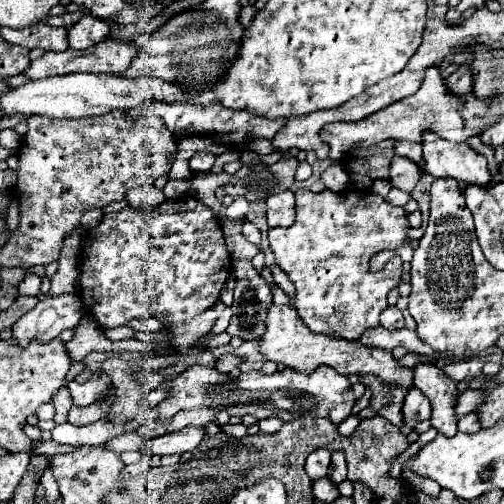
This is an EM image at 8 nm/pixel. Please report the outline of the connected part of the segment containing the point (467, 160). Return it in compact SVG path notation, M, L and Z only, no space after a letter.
M425 130L421 136L423 166L433 178L451 176L467 184L489 184L491 176L487 170L485 156L471 150L467 144L455 144L439 138L435 132Z

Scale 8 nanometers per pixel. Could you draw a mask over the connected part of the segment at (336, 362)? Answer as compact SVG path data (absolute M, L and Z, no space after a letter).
M273 304L267 310L265 332L259 338L259 352L263 354L265 360L277 362L277 364L281 362L283 366L295 368L299 372L311 372L319 364L327 364L345 376L347 374L375 374L381 380L397 382L407 388L411 388L411 382L413 382L413 370L399 366L389 350L377 350L377 348L369 348L363 344L343 340L343 338L315 334L299 320L299 316L295 316L295 308L291 308L291 306L275 306Z

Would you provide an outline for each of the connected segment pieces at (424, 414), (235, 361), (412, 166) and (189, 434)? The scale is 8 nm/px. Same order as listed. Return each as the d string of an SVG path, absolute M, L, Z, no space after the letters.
M417 388L409 390L403 402L403 418L405 418L405 426L409 428L415 428L417 422L431 418L431 404L421 390Z
M223 354L223 356L219 356L217 360L215 360L215 368L219 370L219 372L223 372L223 374L229 374L235 366L239 366L239 358L235 356L235 354Z
M395 156L391 160L391 186L403 190L403 192L411 192L417 184L421 176L421 168L413 162L413 160L407 160L407 158L401 158L401 156Z
M187 426L183 430L169 432L153 440L147 440L145 448L141 448L139 452L143 454L183 454L183 452L195 450L201 440L203 440L203 428Z

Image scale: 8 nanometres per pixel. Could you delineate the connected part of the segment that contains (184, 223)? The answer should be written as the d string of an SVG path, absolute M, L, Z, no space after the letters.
M183 196L183 198L175 198L175 200L165 200L155 210L137 210L137 208L127 206L123 210L115 212L115 216L113 214L105 214L101 218L101 222L95 228L89 230L80 261L81 278L79 278L79 296L83 300L83 306L95 318L95 322L99 322L107 330L125 326L127 322L131 322L135 318L147 318L147 316L157 318L165 328L169 328L175 322L191 320L191 318L199 316L201 312L205 312L207 308L211 308L219 300L219 292L221 292L221 288L223 288L223 284L225 284L225 280L229 276L229 268L231 268L231 256L229 256L227 246L225 246L225 238L223 238L223 232L221 232L221 222L211 212L211 208L205 206L201 200L197 200L195 196Z

